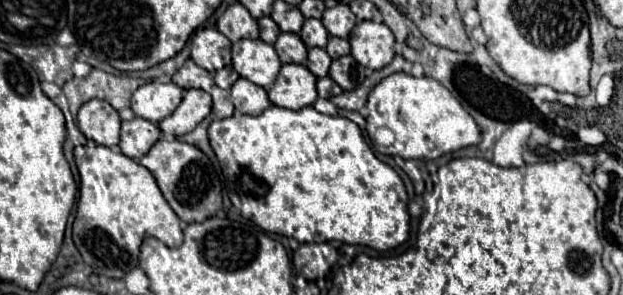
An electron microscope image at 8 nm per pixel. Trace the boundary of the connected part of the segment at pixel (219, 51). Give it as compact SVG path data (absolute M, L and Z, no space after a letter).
M197 29L191 37L191 59L209 73L231 63L231 41L217 29Z

